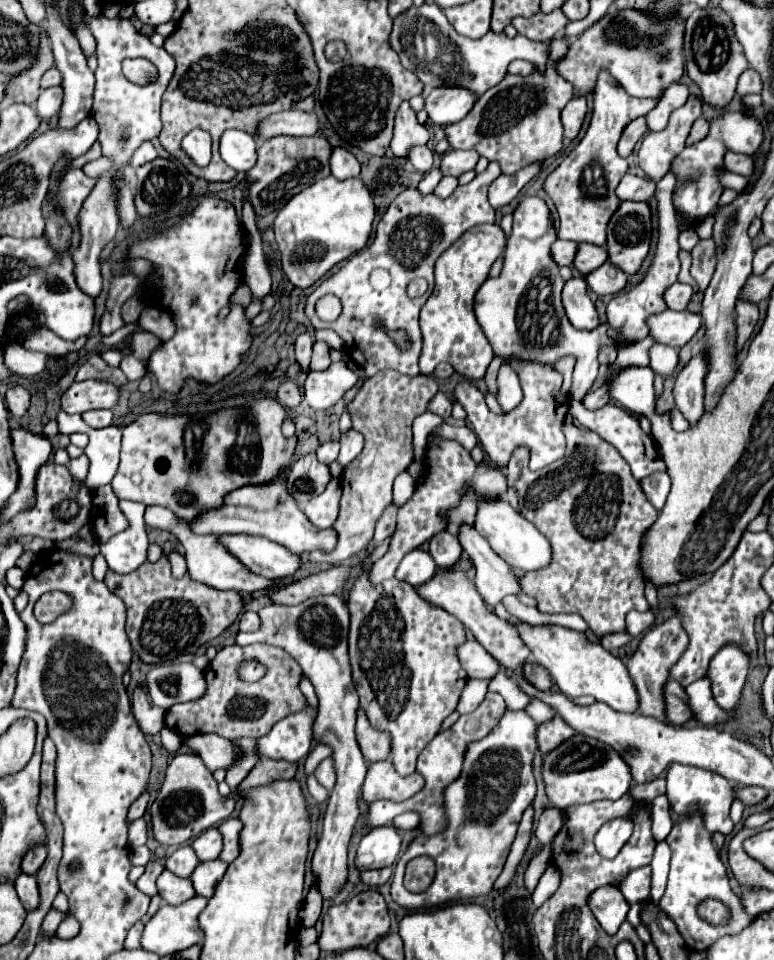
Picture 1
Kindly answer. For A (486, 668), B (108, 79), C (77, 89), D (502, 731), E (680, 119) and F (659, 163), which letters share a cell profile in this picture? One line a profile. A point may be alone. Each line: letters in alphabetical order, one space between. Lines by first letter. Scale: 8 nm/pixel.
A
B
C
D
E F

